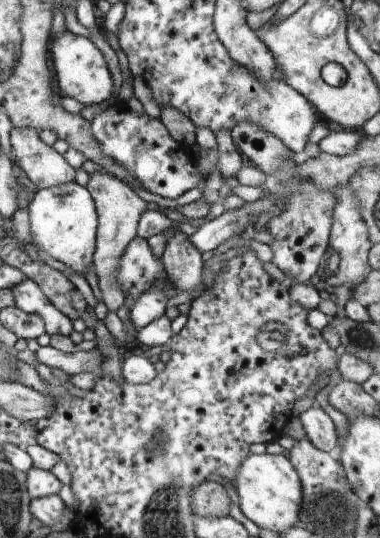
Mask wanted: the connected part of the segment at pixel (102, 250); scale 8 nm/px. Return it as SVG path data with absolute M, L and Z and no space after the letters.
M103 172L91 174L86 188L93 198L97 212L96 248L92 262L98 280L94 284L99 286L98 293L100 293L101 302L107 306L109 312L115 312L124 305L125 300L121 288L117 286L117 272L121 266L121 256L131 240L137 237L137 225L141 215L147 211L147 204L131 188L128 188L127 184Z

